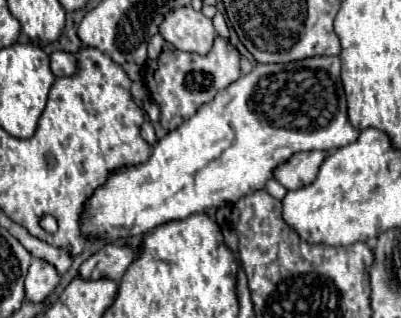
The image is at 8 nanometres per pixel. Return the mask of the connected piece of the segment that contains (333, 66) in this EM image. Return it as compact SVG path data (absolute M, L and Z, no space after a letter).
M310 57L310 59L302 59L302 61L294 61L294 63L282 63L282 65L256 65L248 75L242 75L236 83L232 83L228 89L220 91L220 95L216 95L214 101L198 107L196 115L190 117L186 123L182 123L178 129L170 131L164 139L160 139L156 143L156 147L152 149L152 155L146 163L136 165L136 167L124 167L116 173L110 175L108 183L100 189L96 189L96 193L92 195L92 199L86 203L84 207L84 215L82 215L82 231L88 237L106 237L106 239L118 239L118 237L128 237L128 235L144 235L148 231L152 231L158 225L164 225L168 221L176 221L176 219L186 219L188 215L194 213L202 213L206 209L212 207L222 207L228 203L236 203L240 197L250 195L252 191L260 191L266 187L266 181L274 177L274 171L278 165L286 163L294 153L300 151L312 151L312 149L322 149L322 151L334 151L336 147L344 147L348 143L352 143L352 139L356 139L358 129L354 129L346 117L346 93L340 81L340 59L338 57Z

